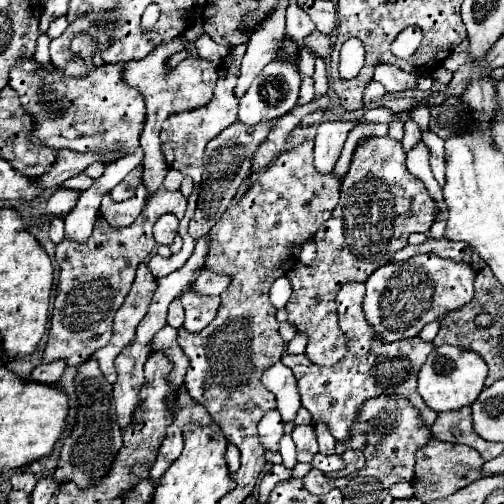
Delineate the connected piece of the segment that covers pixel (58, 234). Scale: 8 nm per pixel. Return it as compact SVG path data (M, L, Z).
M54 216L52 218L52 226L50 226L50 238L54 244L58 244L64 238L64 218Z

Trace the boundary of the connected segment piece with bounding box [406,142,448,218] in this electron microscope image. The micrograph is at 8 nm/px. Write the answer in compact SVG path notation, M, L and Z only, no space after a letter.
M418 142L418 144L406 154L406 168L408 168L410 174L414 174L416 178L420 178L420 180L426 184L426 188L428 188L428 192L430 192L432 196L438 194L440 218L446 218L446 216L448 216L448 206L446 206L444 198L442 198L442 186L434 180L434 176L432 176L432 172L430 172L428 158L430 158L428 146L426 146L424 142Z

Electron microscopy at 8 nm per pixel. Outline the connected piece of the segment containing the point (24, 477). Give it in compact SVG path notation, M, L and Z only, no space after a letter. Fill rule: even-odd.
M22 472L22 474L14 474L10 482L12 482L14 490L22 490L26 494L32 494L32 490L36 486L36 476L28 474L28 472Z

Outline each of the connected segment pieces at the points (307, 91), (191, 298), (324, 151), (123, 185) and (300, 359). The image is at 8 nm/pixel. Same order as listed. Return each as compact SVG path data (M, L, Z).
M304 78L300 86L300 104L306 104L314 98L314 78Z
M192 288L186 290L180 300L186 310L184 328L190 332L200 332L202 328L206 328L214 320L216 310L220 306L220 296L204 296L194 292Z
M322 122L320 128L316 128L314 166L318 168L318 172L332 172L346 136L354 126L356 122Z
M138 166L138 168L134 168L116 188L112 188L112 192L110 192L110 194L112 194L112 200L122 202L122 200L132 198L132 196L134 196L134 188L138 186L140 178L142 178L142 168Z
M346 282L336 298L338 314L340 314L340 328L344 328L348 336L348 356L344 360L336 362L334 366L318 366L308 360L306 354L286 354L284 362L288 368L294 370L294 376L298 380L302 406L314 416L328 420L330 432L338 442L348 442L350 428L356 422L360 408L366 400L378 398L378 396L402 396L410 400L410 404L420 412L422 426L430 428L436 420L436 412L420 400L420 394L416 390L418 372L428 358L428 354L436 348L434 342L426 342L420 336L396 340L392 344L386 344L380 336L376 336L374 328L366 322L362 312L362 298L364 298L364 284L362 282Z

